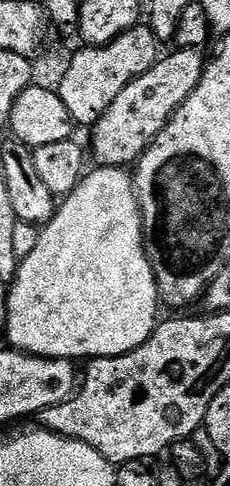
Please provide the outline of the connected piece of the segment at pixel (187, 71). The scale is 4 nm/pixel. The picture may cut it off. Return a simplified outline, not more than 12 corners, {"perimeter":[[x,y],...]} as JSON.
{"perimeter":[[184,47],[129,81],[90,128],[98,166],[138,164],[204,52]]}

